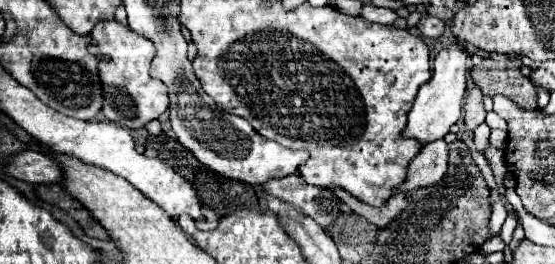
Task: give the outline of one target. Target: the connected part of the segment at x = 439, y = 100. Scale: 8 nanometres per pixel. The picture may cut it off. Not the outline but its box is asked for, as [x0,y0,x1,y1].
[404,41,472,145]

